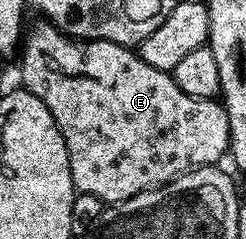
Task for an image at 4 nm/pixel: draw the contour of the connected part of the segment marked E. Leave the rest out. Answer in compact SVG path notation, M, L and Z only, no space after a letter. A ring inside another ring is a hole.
M40 20L40 23L31 30L32 27L23 39L22 57L19 59L19 62L21 61L20 74L24 77L22 86L23 89L28 90L34 96L38 96L38 100L42 100L46 104L46 108L50 108L50 116L54 116L54 120L62 132L62 140L66 144L66 152L70 160L68 176L70 185L76 189L77 194L98 196L98 200L102 200L106 204L125 202L130 200L130 196L138 196L138 192L143 190L152 190L156 186L168 185L169 182L183 174L185 170L195 170L198 166L211 166L219 163L221 161L219 158L228 154L230 124L223 105L219 101L211 98L186 96L186 92L182 92L182 88L178 88L178 84L172 79L169 71L159 70L153 68L151 64L146 64L146 60L142 60L135 49L119 46L106 40L90 42L79 38L69 38L68 35L63 34L57 26L52 25L47 20Z

